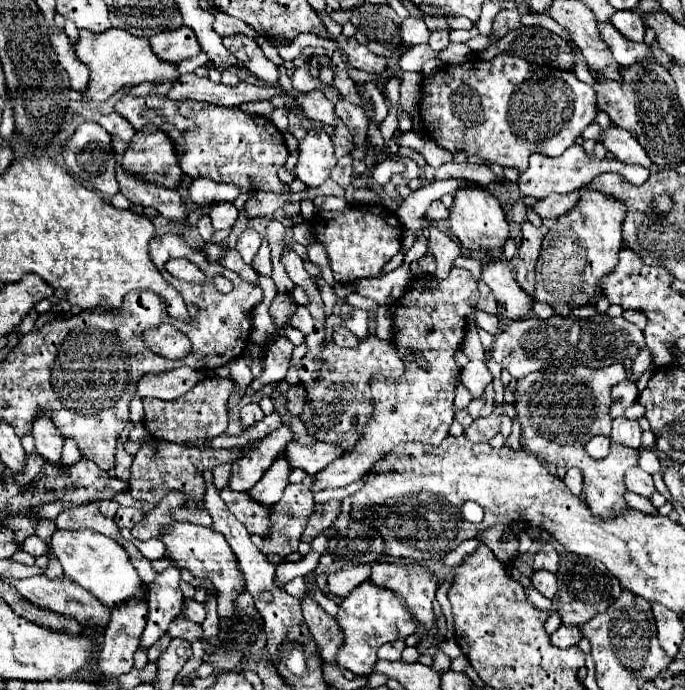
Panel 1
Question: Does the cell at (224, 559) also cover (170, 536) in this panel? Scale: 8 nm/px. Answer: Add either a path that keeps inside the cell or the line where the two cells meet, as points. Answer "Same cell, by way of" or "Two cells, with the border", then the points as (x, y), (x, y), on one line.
Same cell, by way of (216, 557), (200, 548)

